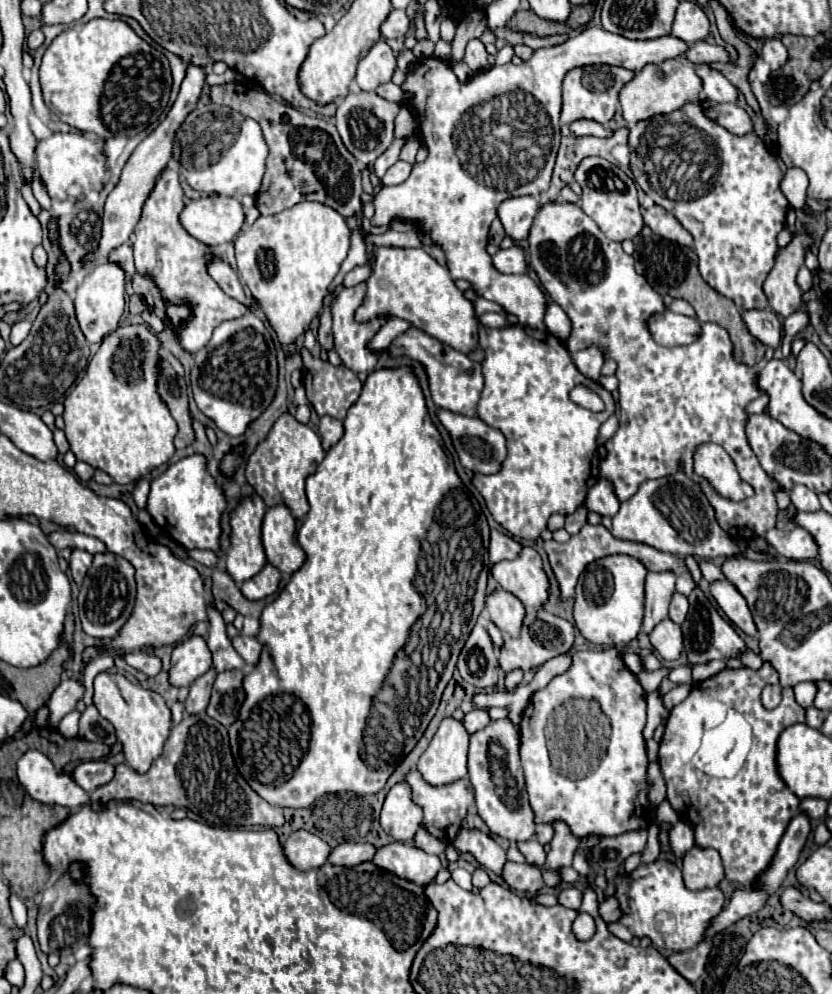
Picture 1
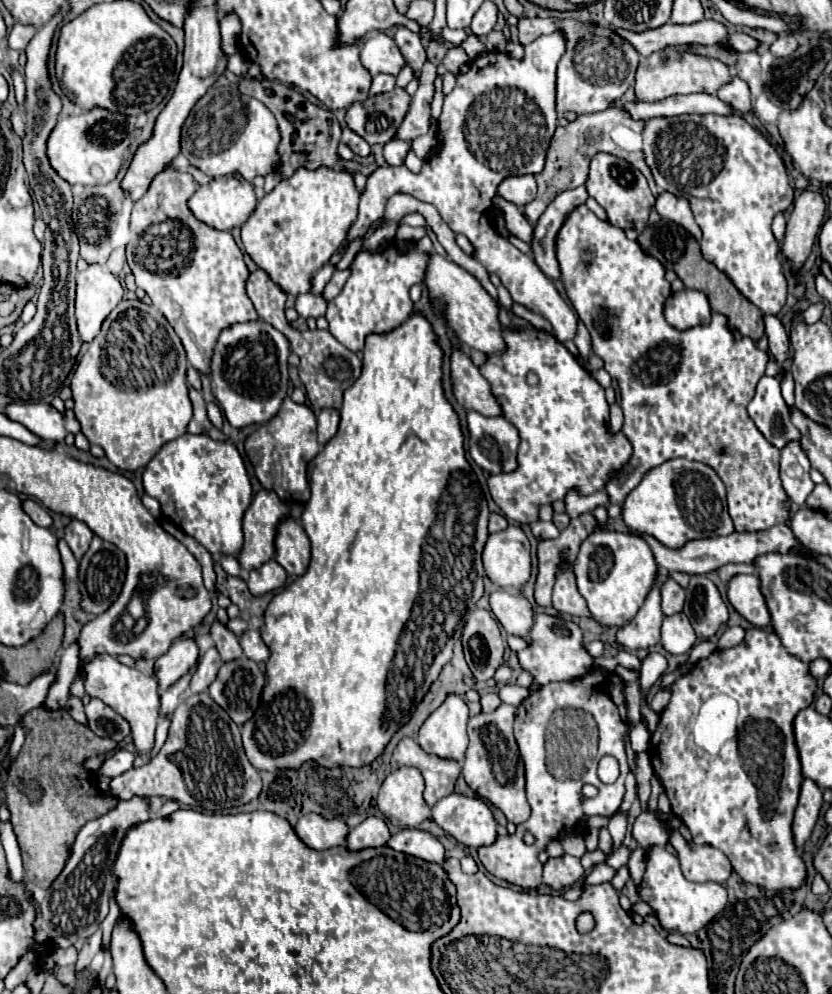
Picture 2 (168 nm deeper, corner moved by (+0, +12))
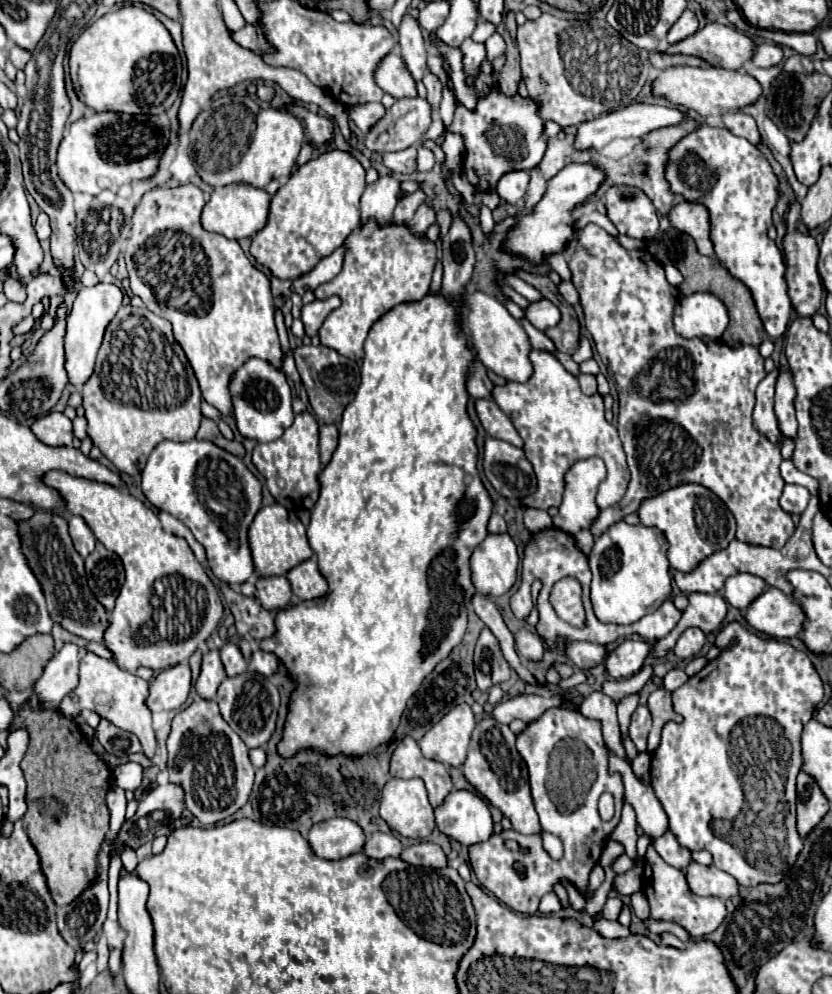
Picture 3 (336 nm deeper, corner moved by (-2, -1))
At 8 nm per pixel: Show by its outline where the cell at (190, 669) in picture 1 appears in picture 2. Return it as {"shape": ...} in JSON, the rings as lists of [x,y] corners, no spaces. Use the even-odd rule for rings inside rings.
{"shape":[[[182,638],[172,644],[172,648],[160,656],[154,664],[154,674],[158,680],[158,688],[166,690],[176,684],[186,672],[190,672],[198,662],[198,646],[194,638]]]}

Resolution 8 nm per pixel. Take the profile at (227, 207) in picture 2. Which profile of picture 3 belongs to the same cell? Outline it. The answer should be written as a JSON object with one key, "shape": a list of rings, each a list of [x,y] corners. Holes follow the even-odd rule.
{"shape":[[[232,183],[232,185],[218,187],[212,191],[208,203],[202,209],[200,223],[206,231],[218,233],[218,235],[228,237],[228,239],[252,237],[256,231],[260,231],[266,225],[268,205],[270,205],[270,197],[264,189],[256,189],[256,187],[246,185],[246,183]]]}

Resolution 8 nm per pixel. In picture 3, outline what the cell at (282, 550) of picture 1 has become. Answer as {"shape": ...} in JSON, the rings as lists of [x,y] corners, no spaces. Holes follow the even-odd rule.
{"shape":[[[314,557],[292,567],[286,573],[286,579],[290,581],[294,595],[298,595],[298,599],[302,599],[302,601],[322,597],[328,591],[328,585],[326,585],[324,577],[320,575]]]}

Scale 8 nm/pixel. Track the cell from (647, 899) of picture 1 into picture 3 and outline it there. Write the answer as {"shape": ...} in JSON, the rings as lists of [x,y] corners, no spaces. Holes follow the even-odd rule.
{"shape":[[[648,847],[648,855],[646,855],[646,863],[644,863],[642,891],[650,903],[650,917],[674,921],[680,927],[684,927],[690,933],[690,937],[704,937],[704,935],[716,931],[726,917],[726,905],[718,897],[694,895],[686,883],[684,873],[676,867],[670,867],[668,863],[664,863],[662,857],[652,847]]]}

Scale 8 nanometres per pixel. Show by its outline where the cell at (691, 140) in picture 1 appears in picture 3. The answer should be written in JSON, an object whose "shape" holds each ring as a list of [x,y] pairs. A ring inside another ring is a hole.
{"shape":[[[700,125],[668,151],[664,177],[674,195],[708,209],[716,259],[734,279],[750,289],[766,333],[770,337],[782,337],[790,321],[792,303],[784,277],[782,251],[768,239],[772,211],[780,199],[780,183],[768,157],[748,139],[728,133],[724,127]]]}

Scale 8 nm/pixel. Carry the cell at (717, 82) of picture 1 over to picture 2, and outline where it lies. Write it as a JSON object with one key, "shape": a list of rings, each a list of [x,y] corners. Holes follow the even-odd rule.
{"shape":[[[734,76],[734,80],[730,84],[726,84],[726,88],[718,90],[718,98],[740,114],[750,112],[750,90],[748,90],[748,84],[744,80],[740,80],[738,76]]]}

